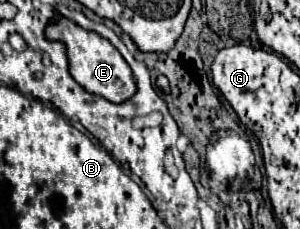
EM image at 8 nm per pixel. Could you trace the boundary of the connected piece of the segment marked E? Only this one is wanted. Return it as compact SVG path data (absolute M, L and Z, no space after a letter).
M56 17L56 21L48 25L46 37L60 39L66 43L70 73L88 93L100 95L112 103L124 103L136 93L136 81L132 75L132 69L124 61L124 57L112 47L110 41L106 41L100 35L94 35L92 31L86 31L86 29L70 23L68 19L62 19L62 17Z

